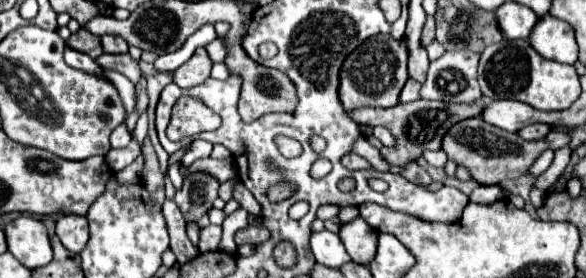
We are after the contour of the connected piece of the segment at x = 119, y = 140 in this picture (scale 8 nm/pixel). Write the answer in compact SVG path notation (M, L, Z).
M126 124L118 126L118 130L114 130L114 134L110 136L110 142L112 142L112 148L124 148L124 146L128 146L130 134L126 130Z

